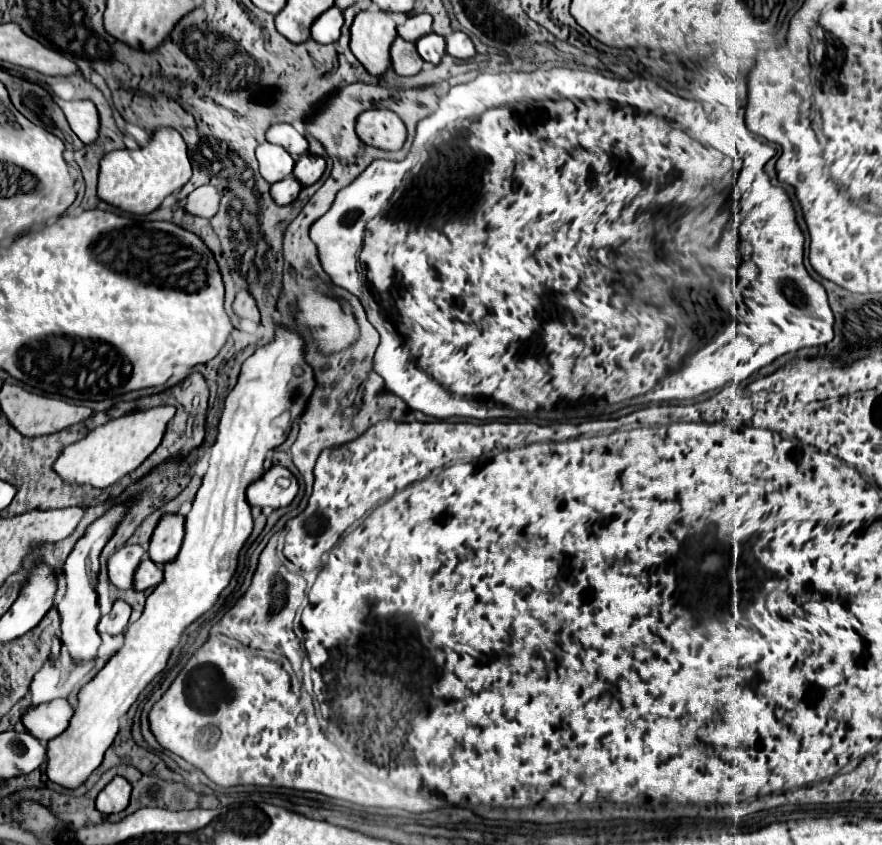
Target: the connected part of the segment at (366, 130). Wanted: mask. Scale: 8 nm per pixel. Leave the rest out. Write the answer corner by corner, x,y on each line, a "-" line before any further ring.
369,109
361,113
355,131
365,145
385,151
401,149
407,137
403,121
389,109

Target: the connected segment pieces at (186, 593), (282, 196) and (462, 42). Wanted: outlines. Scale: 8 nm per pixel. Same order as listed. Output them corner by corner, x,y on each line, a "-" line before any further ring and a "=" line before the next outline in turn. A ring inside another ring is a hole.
277,327
275,339
243,363
239,381
225,399
209,469
185,517
181,551
163,567
163,581
147,597
143,615
127,627
123,647
81,687
69,727
47,743
45,773
49,781
65,789
77,789
87,781
113,743
119,719
151,679
165,669
171,649
179,643
185,627
209,611
219,593
229,585
237,569
237,555
253,531
245,489
265,471
265,453
277,449
287,439
291,423
303,413
313,389
313,369
303,359
303,339
295,331
=
289,175
283,181
271,185
271,197
273,197
273,201
277,201
277,205
293,203
297,199
299,191
301,191
301,183
295,181
293,175
=
455,31
449,37
445,37
445,43
447,43
447,53
451,57
457,57
457,59
475,57
475,47
473,47
471,39
461,31

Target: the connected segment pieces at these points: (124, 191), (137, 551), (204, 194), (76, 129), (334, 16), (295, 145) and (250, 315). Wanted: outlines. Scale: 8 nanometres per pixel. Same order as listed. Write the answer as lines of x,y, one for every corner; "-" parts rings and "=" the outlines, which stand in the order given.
157,129
149,145
143,149
111,151
101,161
97,195
101,201
135,215
147,215
155,211
163,199
181,189
191,179
191,163
187,157
187,145
175,129
=
125,545
109,557
109,563
107,563
109,579
115,587
119,587
119,589
133,587
133,573
135,573
137,565
141,563
143,553
145,551
139,545
=
203,185
203,187
199,187
199,189
195,189
193,193
187,195
185,211
189,215
195,215
195,217
211,219
217,213
217,209
219,209
219,197
221,195
217,195
215,187
=
53,97
55,103
63,109
73,133
85,143
93,143
99,135
99,113
91,101
63,101
=
339,7
327,9
323,15
319,15
311,27
311,37
317,43
333,43
339,39
343,27
343,15
=
279,123
279,125
273,125
269,131
267,131
267,141
269,143
275,143
275,145
281,145
291,157
299,157
303,153
307,153
307,139
297,133
291,125
287,123
=
239,291
235,301
233,301
233,311
237,317
241,319
247,319
247,321
253,321
253,323
259,323
259,309
253,301
253,297
249,297
249,293
245,291

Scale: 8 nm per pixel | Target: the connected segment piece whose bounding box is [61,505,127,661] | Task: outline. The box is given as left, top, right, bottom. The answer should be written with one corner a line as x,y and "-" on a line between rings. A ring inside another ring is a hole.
115,505
111,507
103,517
93,521
83,537
75,543
69,557
63,563
63,573
67,579
67,591
61,601
61,641
67,645
69,655
75,661
95,659
97,647
99,647
99,635
97,635
97,623
99,623
99,603
97,603
97,575
99,575
99,553
107,545
107,541
113,537
117,525
125,517
127,507

